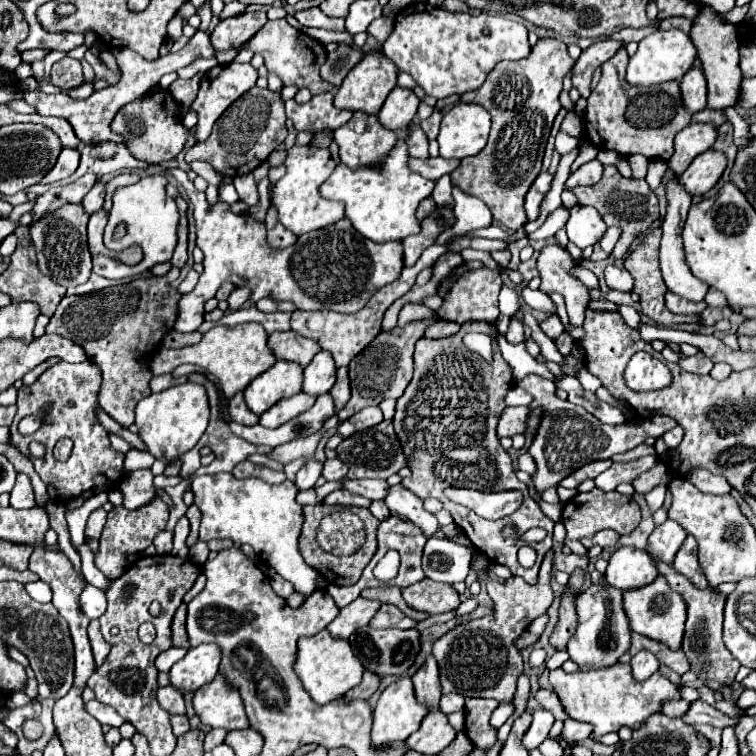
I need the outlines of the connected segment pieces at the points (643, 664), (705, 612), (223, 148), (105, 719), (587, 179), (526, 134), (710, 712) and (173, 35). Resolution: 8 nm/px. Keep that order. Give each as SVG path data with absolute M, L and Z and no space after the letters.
M640 651L632 657L632 675L636 681L646 681L652 673L656 673L658 661L650 651Z
M664 567L662 575L666 577L668 585L676 593L680 593L686 601L688 619L686 619L686 633L684 633L684 641L682 641L682 651L688 657L690 671L694 671L700 681L718 681L720 685L732 685L740 665L722 641L722 609L724 609L726 597L712 591L710 587L696 589L684 575L676 573L672 567Z
M252 87L240 101L228 107L228 113L216 121L210 137L202 143L196 143L186 153L186 163L206 161L224 177L238 177L252 173L260 163L268 159L268 155L286 139L286 113L280 93L272 93L270 89Z
M93 699L85 702L85 707L88 713L90 713L95 719L98 719L102 725L112 725L112 727L120 727L126 720L118 715L115 709Z
M598 159L588 161L588 163L584 163L580 169L576 169L576 171L568 177L566 187L572 189L572 187L576 187L576 185L594 185L594 183L600 181L602 171L604 171L604 165L602 165Z
M546 37L540 39L538 45L532 49L532 53L520 61L500 61L492 73L488 73L484 85L476 91L464 93L460 97L462 103L478 103L484 109L488 109L488 113L492 115L492 131L490 131L490 139L488 145L476 155L476 157L466 157L464 161L460 161L458 169L454 169L452 183L458 185L464 193L480 197L488 209L492 211L492 217L496 221L500 221L502 225L506 225L508 229L518 229L522 225L526 225L526 213L524 213L524 195L528 191L528 187L532 185L532 181L536 179L536 175L540 173L542 167L542 157L544 157L544 147L552 129L552 121L558 115L558 111L562 109L558 95L562 91L562 79L566 77L566 73L572 69L574 59L568 55L566 51L566 43L562 43L560 39L554 37Z
M692 701L688 711L682 715L682 721L688 723L688 725L694 725L694 723L710 723L714 727L720 727L724 729L726 725L736 725L738 719L730 719L726 717L724 713L720 713L716 707L704 703L704 701Z
M174 15L174 17L172 17L172 21L168 23L168 37L170 37L172 41L180 39L180 37L182 37L182 27L184 27L182 17L180 17L180 15Z

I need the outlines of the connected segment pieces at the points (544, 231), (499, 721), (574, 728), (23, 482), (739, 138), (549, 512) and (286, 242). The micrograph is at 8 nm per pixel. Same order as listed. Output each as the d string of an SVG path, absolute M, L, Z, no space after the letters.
M566 207L556 209L552 215L548 215L548 219L544 221L544 225L540 229L536 229L534 233L528 235L528 239L538 241L538 239L550 239L550 237L554 237L554 233L560 231L566 225L568 217L570 217L570 209L566 209Z
M500 705L494 713L492 713L492 719L490 719L490 723L494 725L494 727L500 727L500 725L504 725L510 717L514 715L514 705Z
M574 719L564 721L564 729L562 729L564 741L580 741L580 739L586 739L590 733L592 733L592 725L586 725Z
M18 473L16 485L10 491L10 507L14 507L14 509L30 509L34 505L36 505L36 501L34 501L34 491L32 491L30 479L28 479L28 475Z
M734 107L724 109L724 113L726 113L728 121L734 125L734 143L736 143L736 147L746 145L746 143L750 141L750 137L748 137L748 123L746 123L738 113L736 113Z
M532 489L532 497L536 499L536 502L540 505L543 513L552 519L554 523L557 523L561 520L562 508L556 504L546 503L541 499L541 497L536 493L535 489Z
M270 207L268 209L268 215L266 215L266 241L272 249L284 249L284 247L290 247L294 241L296 241L296 235L290 233L288 229L284 229L280 223L278 223L278 217L276 217L276 209Z

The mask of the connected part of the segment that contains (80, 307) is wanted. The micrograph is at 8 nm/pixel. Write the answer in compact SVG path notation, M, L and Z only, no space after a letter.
M146 277L88 295L64 297L46 325L46 333L56 333L78 343L86 349L88 359L100 367L102 385L98 403L120 425L132 425L136 403L150 395L148 381L152 373L140 365L138 355L154 353L162 337L172 331L178 299L180 293L170 287L168 277Z

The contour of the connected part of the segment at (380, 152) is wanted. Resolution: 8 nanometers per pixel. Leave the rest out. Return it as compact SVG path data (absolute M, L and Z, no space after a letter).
M354 113L344 127L334 131L340 159L350 169L384 165L384 157L388 157L396 139L396 133L384 129L376 115L366 113Z

